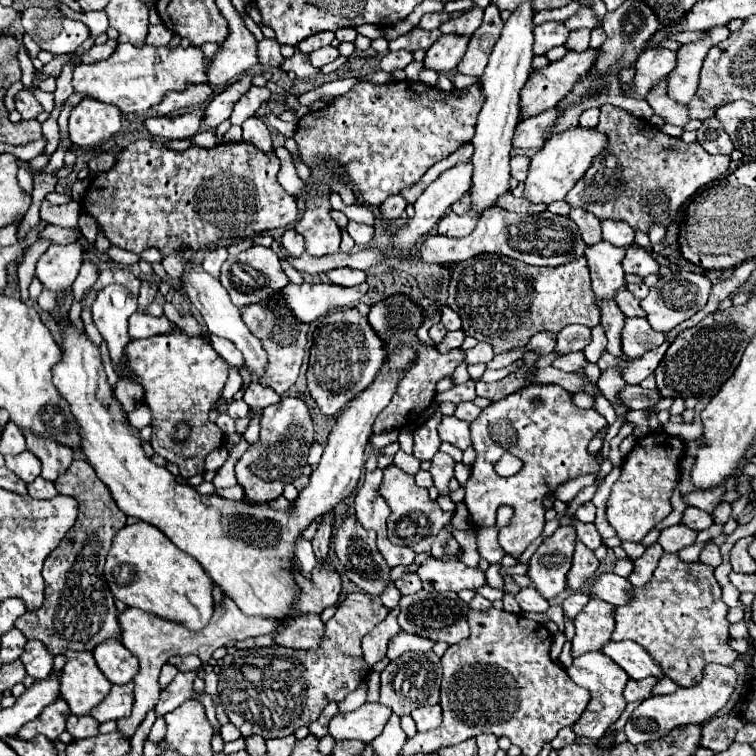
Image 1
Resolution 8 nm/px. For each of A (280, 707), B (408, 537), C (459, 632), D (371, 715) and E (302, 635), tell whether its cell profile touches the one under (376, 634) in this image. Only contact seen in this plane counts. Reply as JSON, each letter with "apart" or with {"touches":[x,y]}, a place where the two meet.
{"A":{"touches":[366,634]},"B":"apart","C":{"touches":[397,618]},"D":"apart","E":"apart"}

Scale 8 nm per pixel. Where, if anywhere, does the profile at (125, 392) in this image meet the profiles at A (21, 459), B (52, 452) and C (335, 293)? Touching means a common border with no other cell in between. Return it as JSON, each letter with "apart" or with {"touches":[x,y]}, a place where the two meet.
{"A":"apart","B":"apart","C":"apart"}

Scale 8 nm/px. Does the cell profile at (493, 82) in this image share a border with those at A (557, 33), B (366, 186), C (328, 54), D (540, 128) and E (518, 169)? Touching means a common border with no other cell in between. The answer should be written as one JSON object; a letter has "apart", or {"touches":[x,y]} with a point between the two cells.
{"A":{"touches":[533,41]},"B":{"touches":[479,113]},"C":"apart","D":{"touches":[513,133]},"E":{"touches":[509,167]}}

